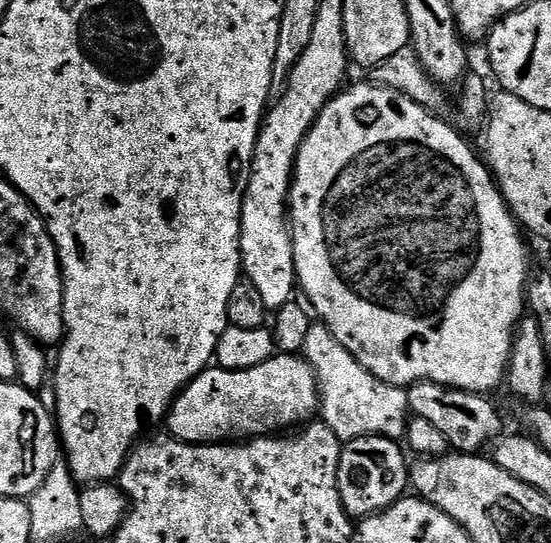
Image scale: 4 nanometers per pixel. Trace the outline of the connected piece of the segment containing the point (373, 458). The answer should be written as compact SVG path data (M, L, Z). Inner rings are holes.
M362 436L343 446L338 462L338 488L340 501L349 515L361 521L368 515L386 510L407 494L408 462L405 454L407 452L401 442L384 436Z

